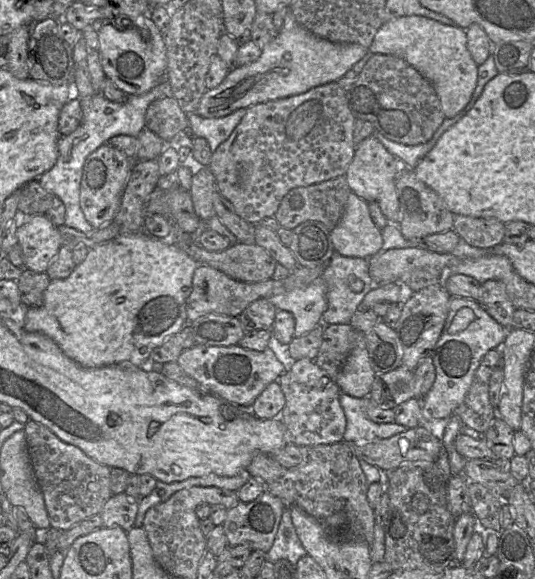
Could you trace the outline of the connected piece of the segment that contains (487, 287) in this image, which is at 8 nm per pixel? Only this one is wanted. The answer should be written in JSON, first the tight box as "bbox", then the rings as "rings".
{"bbox":[478,280,516,328],"rings":[[[488,280],[482,283],[478,302],[503,327],[513,328],[513,314],[516,308],[501,280]]]}

